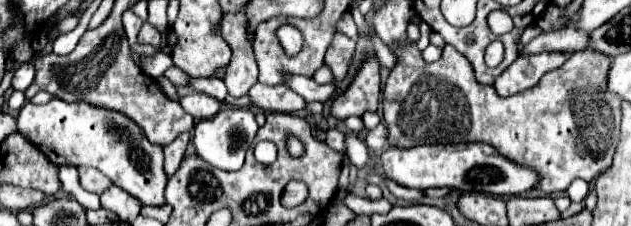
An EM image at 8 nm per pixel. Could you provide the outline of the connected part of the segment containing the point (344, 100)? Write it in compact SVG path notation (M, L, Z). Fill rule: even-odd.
M367 56L349 90L331 102L331 116L345 120L347 116L363 116L365 110L377 110L379 104L379 60Z

